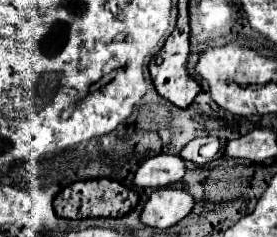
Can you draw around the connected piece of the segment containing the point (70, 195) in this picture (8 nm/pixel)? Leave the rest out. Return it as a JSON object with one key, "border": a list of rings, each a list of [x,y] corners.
{"border":[[[89,179],[67,185],[53,201],[55,213],[65,219],[85,219],[85,217],[123,217],[139,203],[139,193],[125,187],[113,179]]]}

